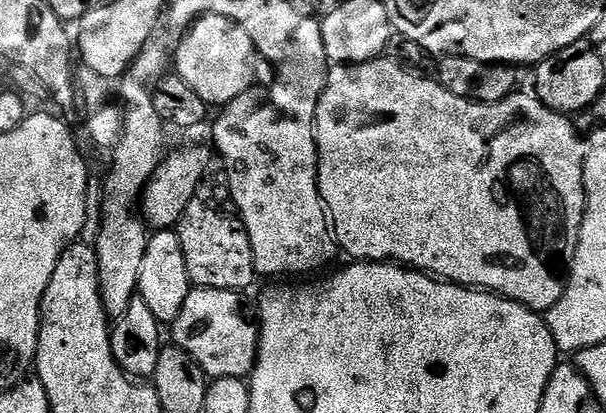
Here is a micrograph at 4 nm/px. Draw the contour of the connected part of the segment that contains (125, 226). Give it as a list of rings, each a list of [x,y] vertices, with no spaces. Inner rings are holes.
[[[151,46],[132,64],[131,78],[124,77],[118,83],[120,86],[117,86],[117,94],[135,110],[126,111],[123,133],[113,147],[115,163],[112,164],[111,171],[107,174],[107,183],[103,186],[103,227],[99,230],[99,239],[94,239],[93,242],[99,261],[103,306],[111,320],[125,316],[125,308],[129,308],[139,289],[141,260],[145,260],[149,230],[142,217],[137,216],[137,203],[147,187],[147,181],[155,174],[163,158],[161,148],[165,126],[156,105],[153,104],[152,96],[155,83],[168,71],[170,62],[169,54],[167,56],[163,49]]]

